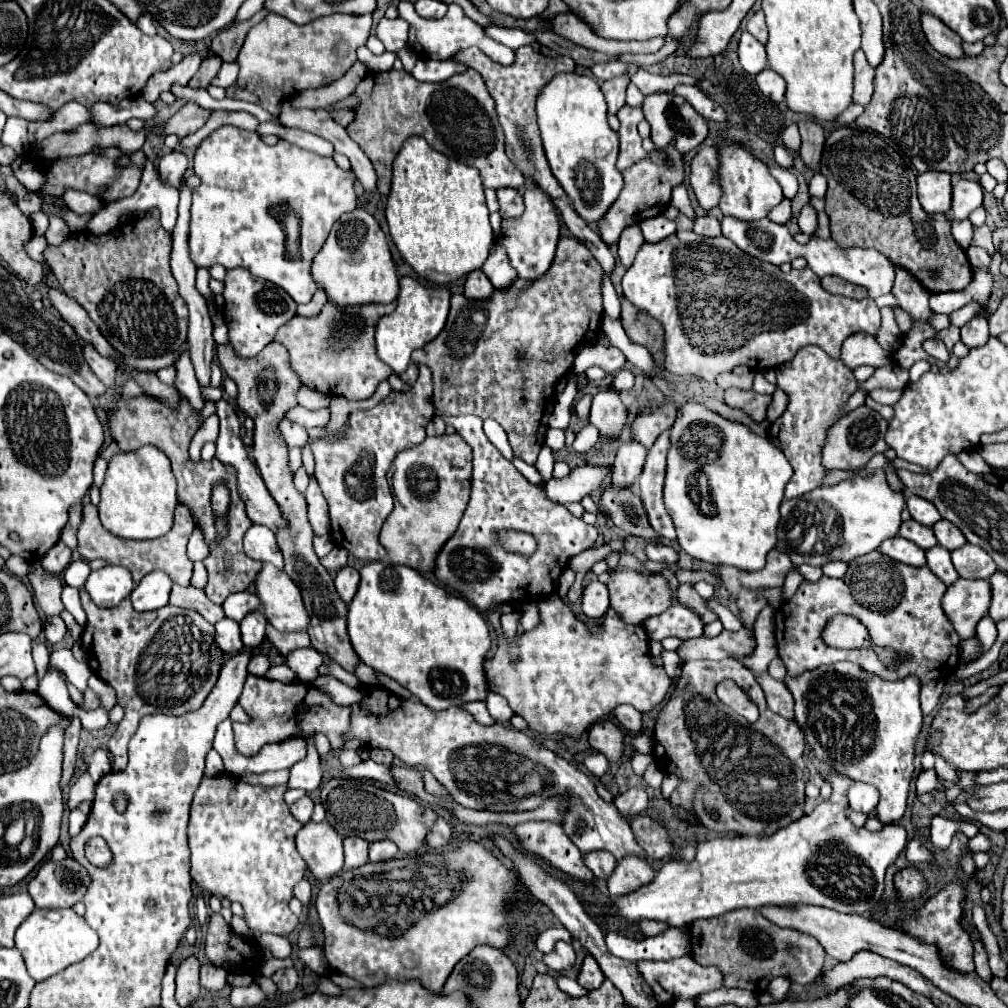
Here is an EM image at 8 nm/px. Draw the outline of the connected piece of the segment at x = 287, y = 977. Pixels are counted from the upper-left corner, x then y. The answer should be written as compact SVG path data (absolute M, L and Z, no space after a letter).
M293 967L291 969L279 969L279 971L275 971L271 979L275 981L277 989L283 991L283 993L293 991L297 987L297 983L299 983L299 975L297 975L297 971Z

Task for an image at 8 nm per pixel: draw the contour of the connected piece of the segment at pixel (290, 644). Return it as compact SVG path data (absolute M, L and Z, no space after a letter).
M271 631L269 633L269 641L273 643L273 647L287 657L291 651L301 649L301 647L311 647L309 635L307 631L297 631L297 633L283 633L283 631Z

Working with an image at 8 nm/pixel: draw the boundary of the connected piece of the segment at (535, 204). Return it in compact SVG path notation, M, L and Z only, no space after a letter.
M533 189L533 191L525 191L523 197L525 197L523 215L517 219L505 219L501 223L501 231L495 235L495 243L505 247L509 263L517 271L519 279L537 281L549 271L555 259L561 223L547 193L543 193L541 189Z

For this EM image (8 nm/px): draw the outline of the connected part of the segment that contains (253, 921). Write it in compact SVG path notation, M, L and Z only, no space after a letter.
M219 775L203 779L193 803L187 827L187 841L191 851L191 877L209 895L225 897L229 901L239 901L245 911L245 921L249 931L257 937L263 933L291 935L297 927L297 917L289 909L289 899L293 897L293 887L305 877L307 865L295 849L295 835L303 827L283 801L285 785L279 787L253 787L241 783L231 775Z

